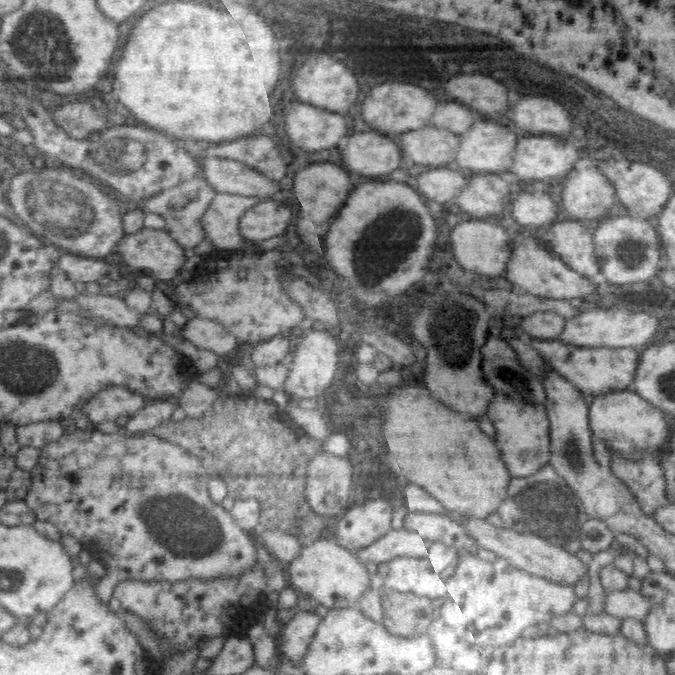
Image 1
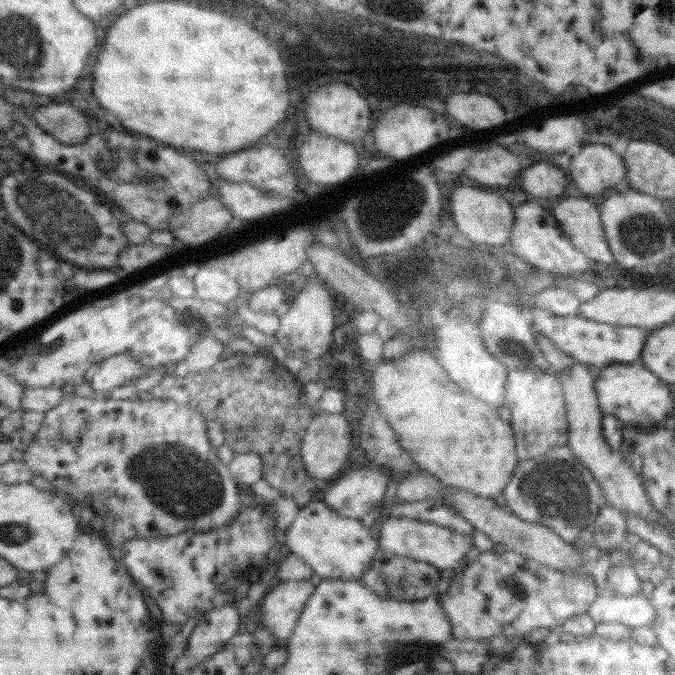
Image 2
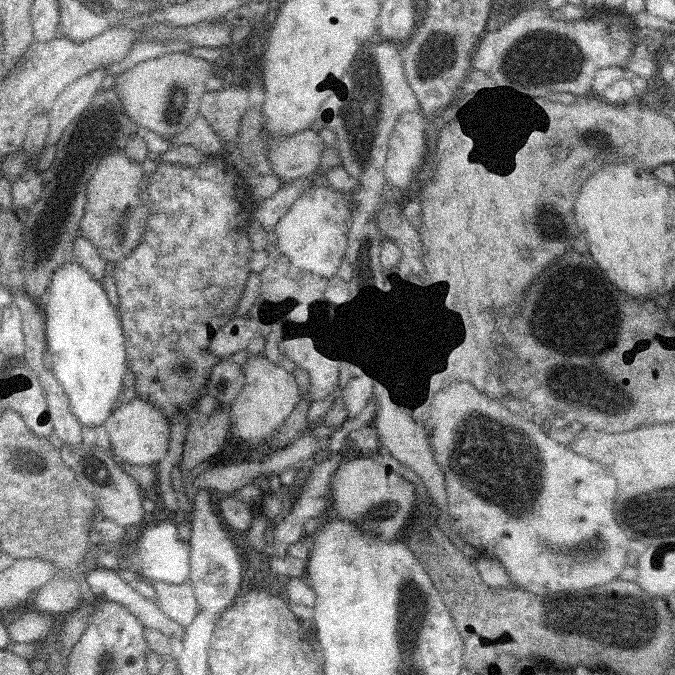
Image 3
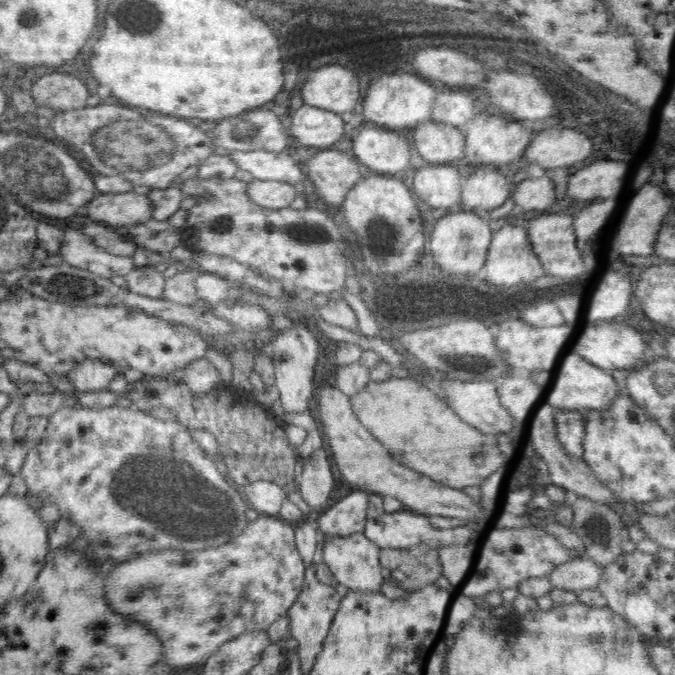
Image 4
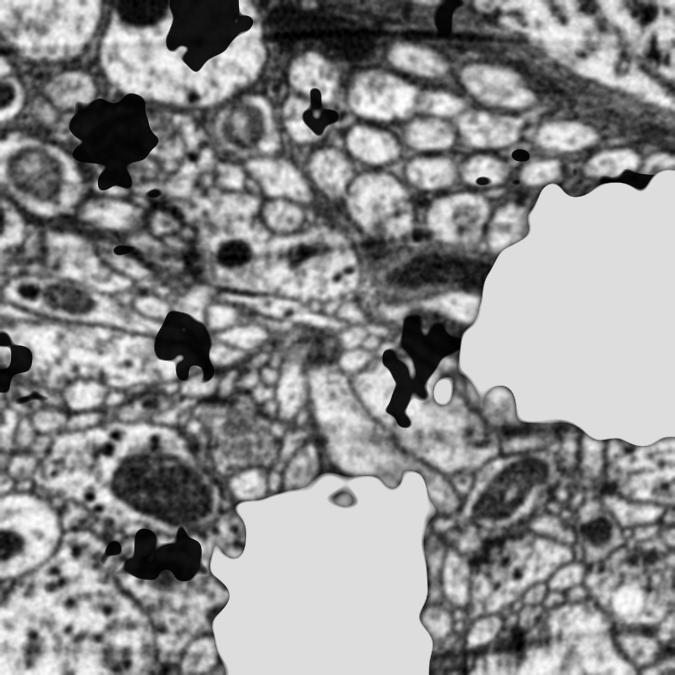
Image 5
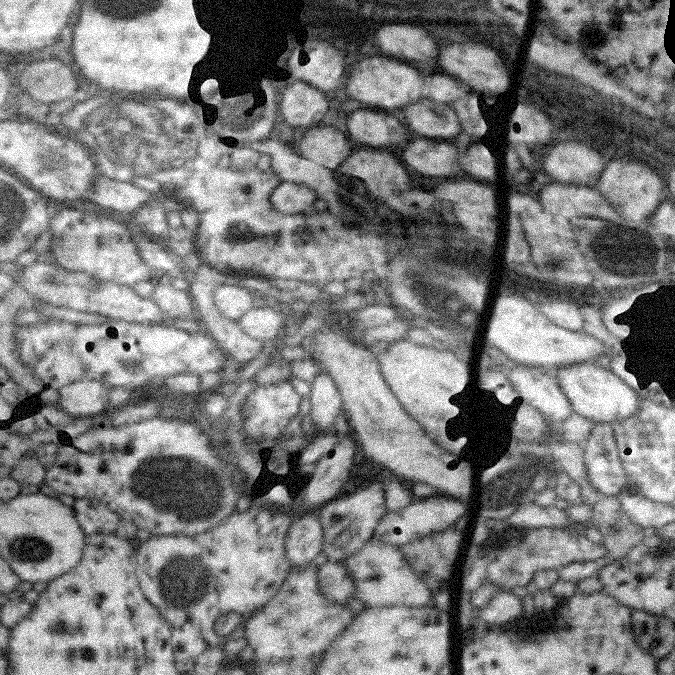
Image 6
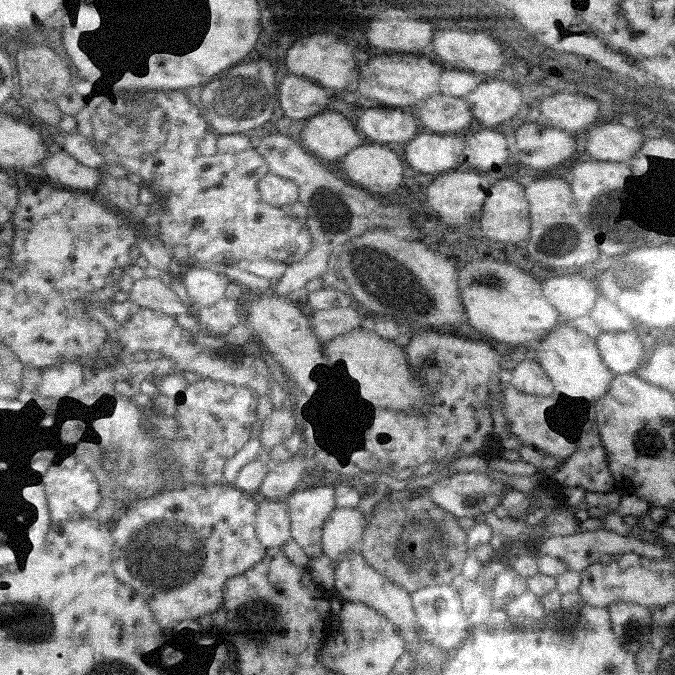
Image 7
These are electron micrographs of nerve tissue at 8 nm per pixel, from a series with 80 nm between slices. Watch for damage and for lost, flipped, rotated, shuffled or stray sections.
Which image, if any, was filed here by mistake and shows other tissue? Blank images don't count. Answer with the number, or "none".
3

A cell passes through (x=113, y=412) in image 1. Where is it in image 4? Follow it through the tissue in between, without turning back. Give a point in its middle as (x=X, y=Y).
(x=90, y=376)

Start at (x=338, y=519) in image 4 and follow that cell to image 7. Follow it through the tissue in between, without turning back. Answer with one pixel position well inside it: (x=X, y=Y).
(x=309, y=508)

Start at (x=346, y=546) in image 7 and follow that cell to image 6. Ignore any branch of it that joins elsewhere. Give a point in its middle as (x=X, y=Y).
(x=433, y=515)

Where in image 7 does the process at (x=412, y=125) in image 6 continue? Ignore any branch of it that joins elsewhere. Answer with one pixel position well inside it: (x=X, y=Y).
(x=441, y=114)

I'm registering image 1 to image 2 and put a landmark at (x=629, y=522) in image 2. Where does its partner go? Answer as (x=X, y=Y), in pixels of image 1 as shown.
(x=612, y=522)

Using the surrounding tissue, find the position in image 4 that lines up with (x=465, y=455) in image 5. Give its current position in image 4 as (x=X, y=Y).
(x=462, y=461)

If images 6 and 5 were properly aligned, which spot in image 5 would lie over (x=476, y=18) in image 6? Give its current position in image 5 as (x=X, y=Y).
(x=487, y=28)

